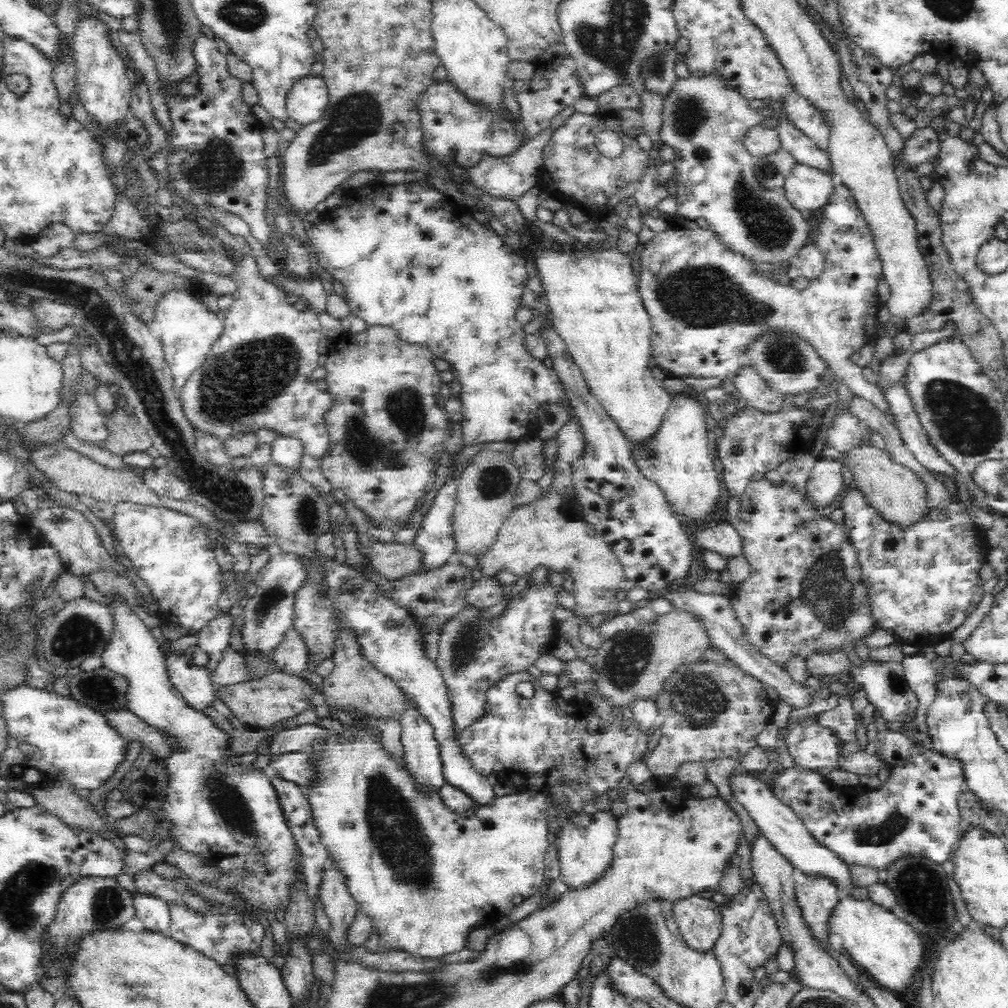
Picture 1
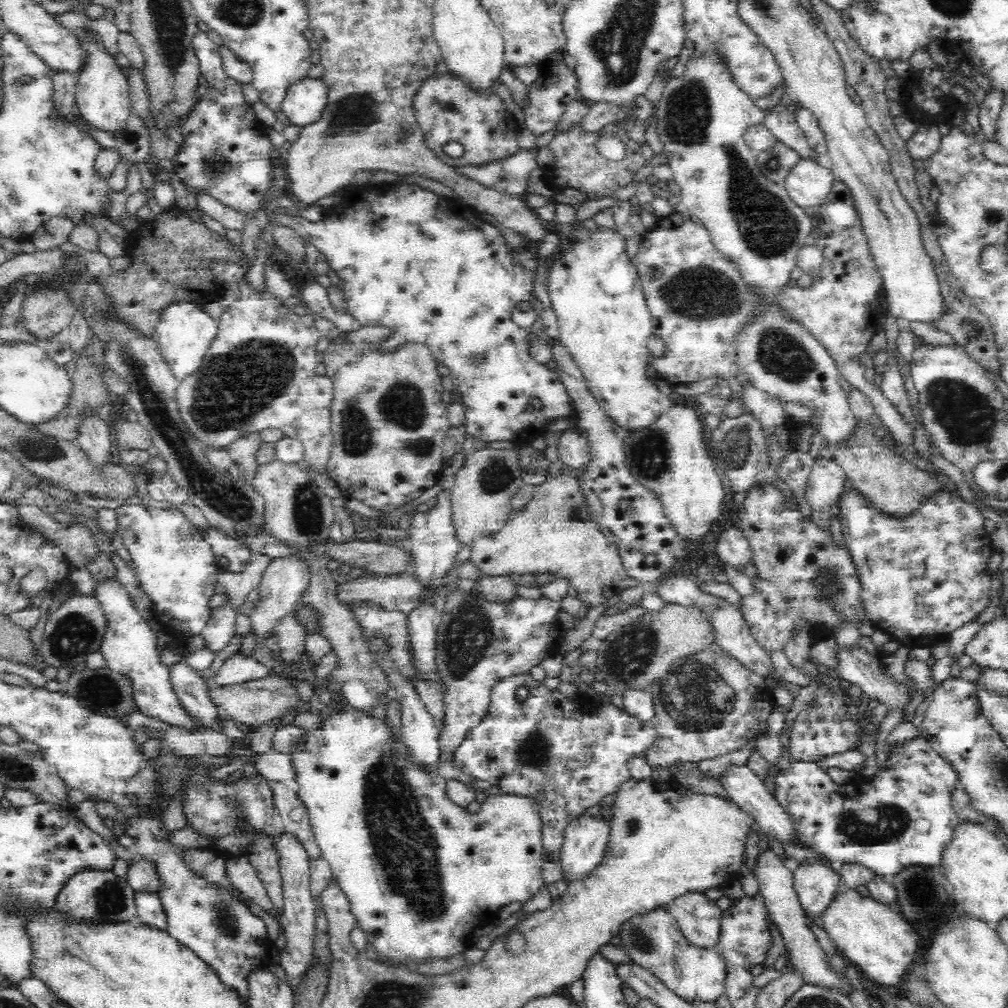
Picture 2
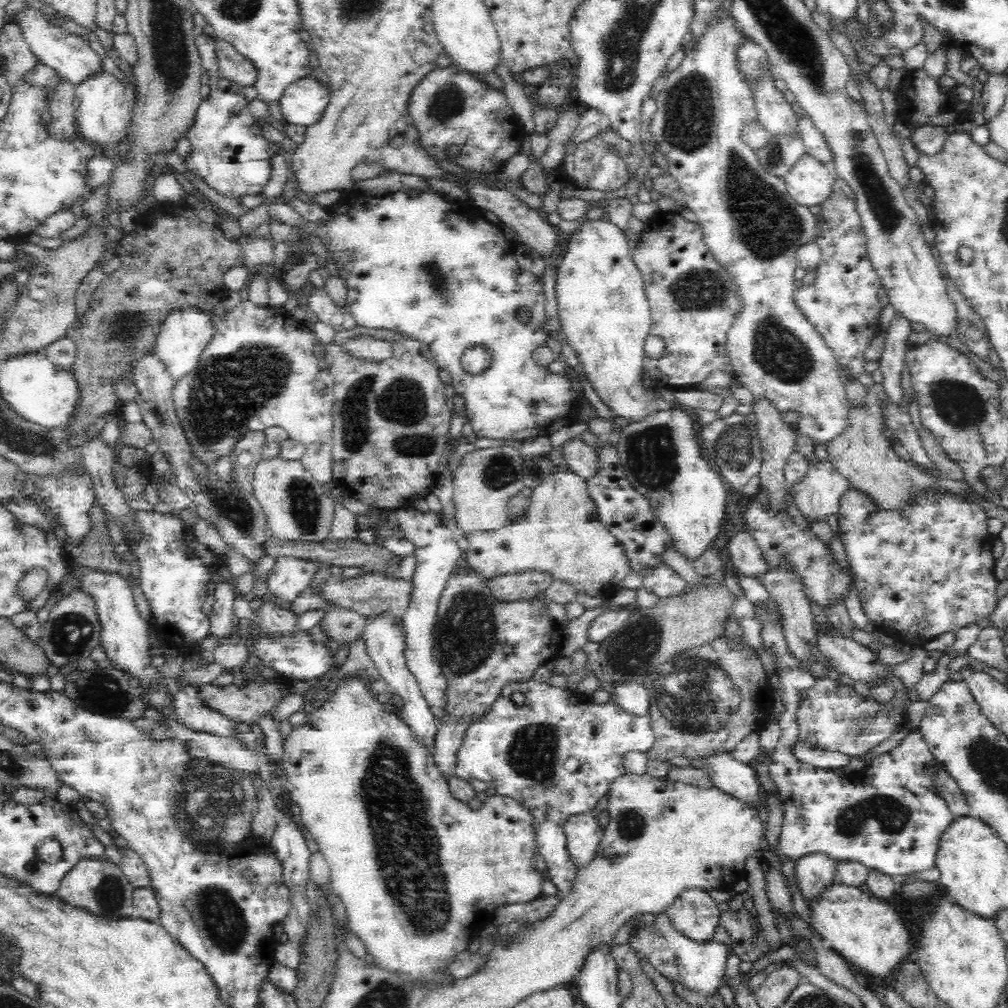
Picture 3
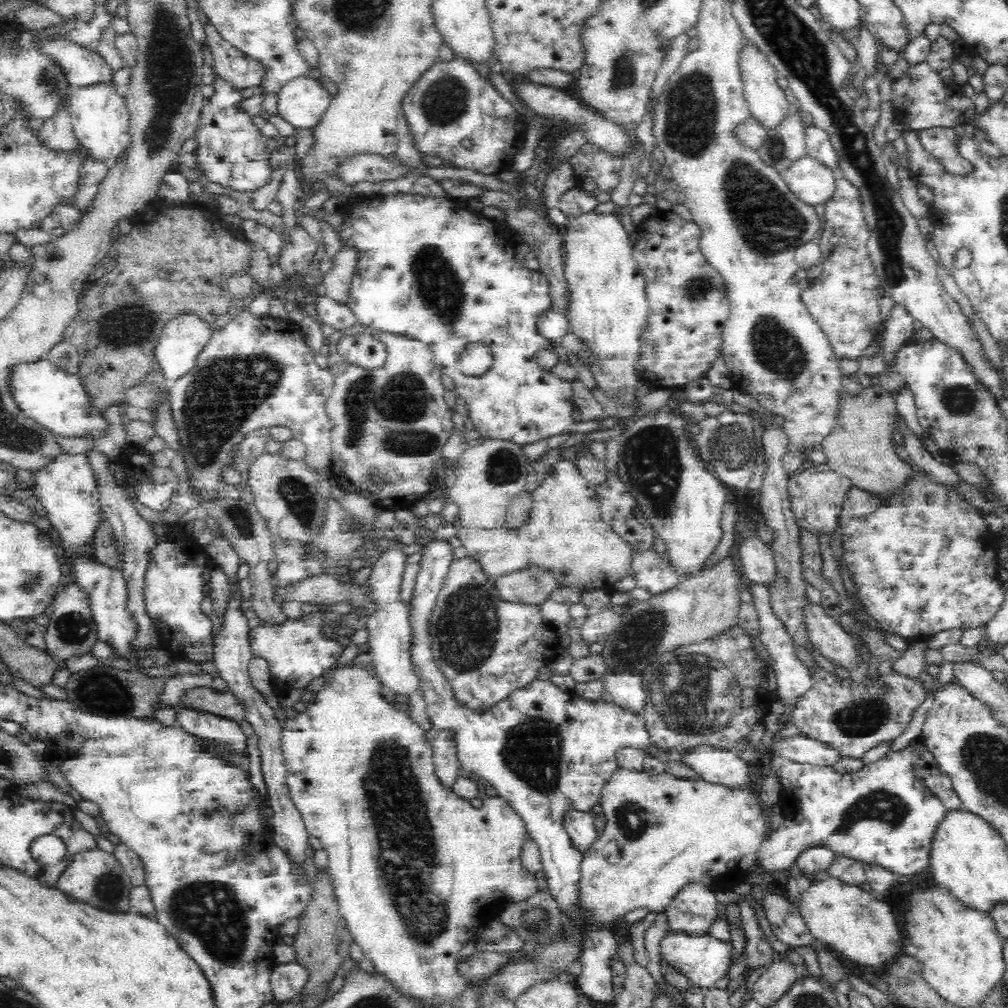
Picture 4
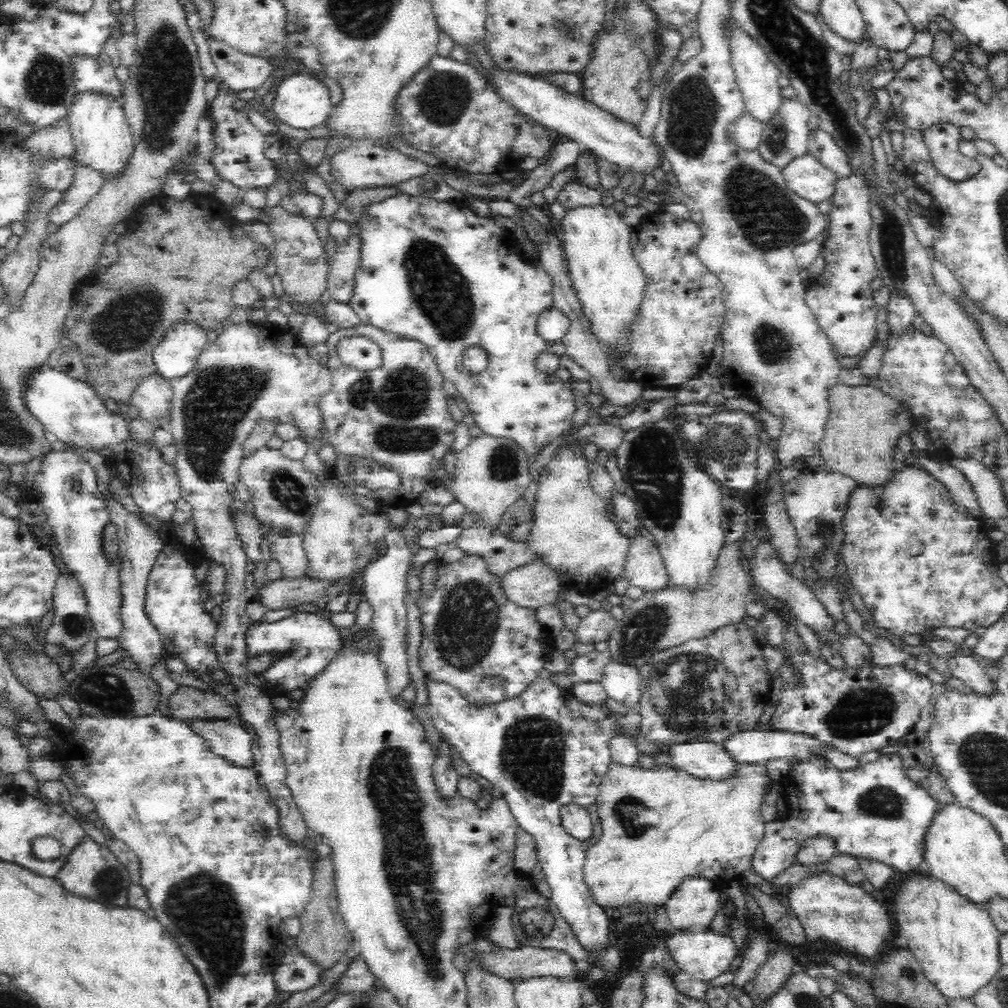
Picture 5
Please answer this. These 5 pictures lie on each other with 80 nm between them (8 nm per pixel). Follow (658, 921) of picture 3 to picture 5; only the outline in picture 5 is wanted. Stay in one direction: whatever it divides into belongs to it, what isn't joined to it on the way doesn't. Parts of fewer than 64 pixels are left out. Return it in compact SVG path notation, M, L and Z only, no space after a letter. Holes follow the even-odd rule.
M710 927L700 930L675 930L665 939L666 947L685 977L692 977L702 982L709 982L729 970L730 963L736 956L736 944L728 934L720 934Z

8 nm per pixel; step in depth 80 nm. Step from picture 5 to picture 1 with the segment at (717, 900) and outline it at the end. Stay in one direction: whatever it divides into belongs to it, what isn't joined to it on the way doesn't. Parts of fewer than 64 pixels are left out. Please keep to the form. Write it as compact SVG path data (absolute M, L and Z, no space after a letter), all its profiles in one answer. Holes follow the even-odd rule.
M696 894L675 900L673 915L687 945L695 951L712 951L721 933L720 904Z

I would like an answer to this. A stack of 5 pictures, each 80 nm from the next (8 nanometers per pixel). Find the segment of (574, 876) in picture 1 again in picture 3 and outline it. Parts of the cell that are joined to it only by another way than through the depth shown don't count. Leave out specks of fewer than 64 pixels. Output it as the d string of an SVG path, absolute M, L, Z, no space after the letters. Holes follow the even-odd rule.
M588 811L571 814L566 819L564 832L568 851L578 867L594 858L596 848L604 834L604 827L600 827L597 817Z

